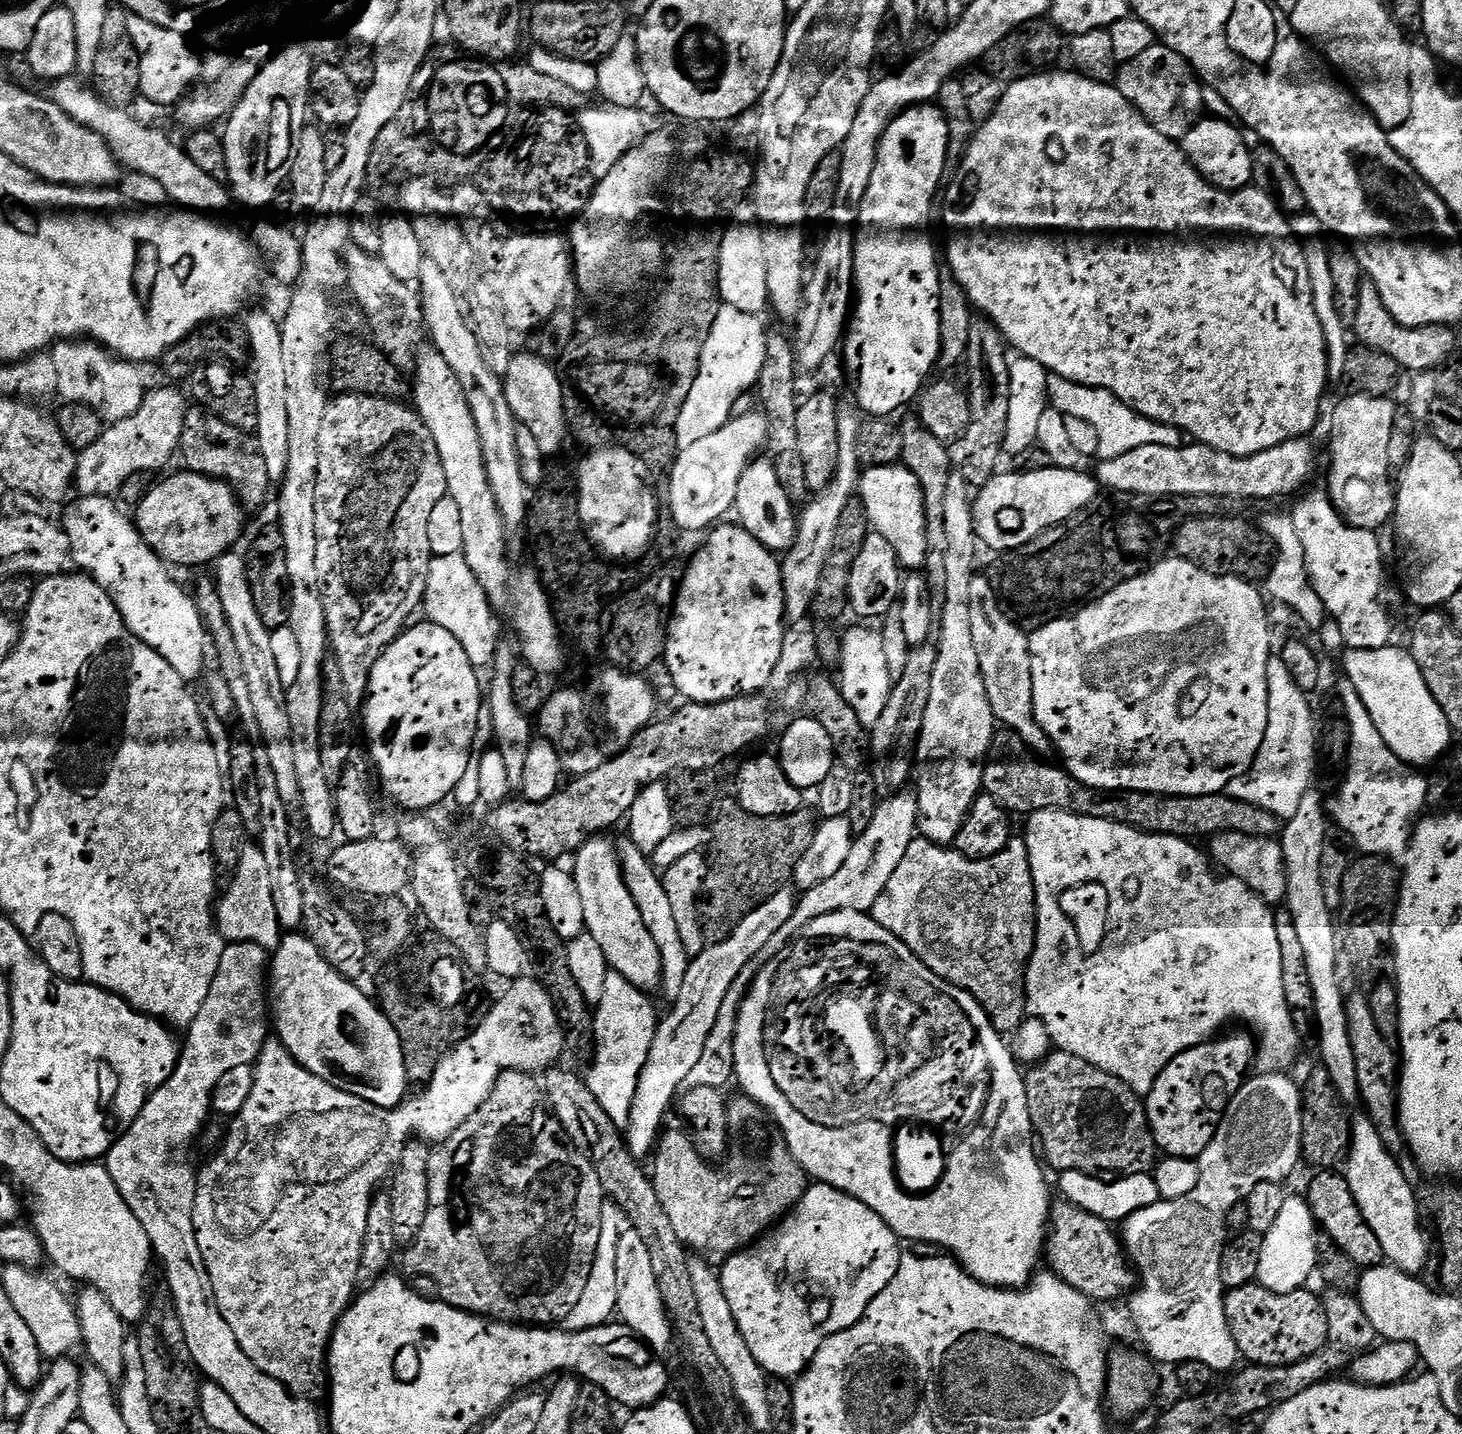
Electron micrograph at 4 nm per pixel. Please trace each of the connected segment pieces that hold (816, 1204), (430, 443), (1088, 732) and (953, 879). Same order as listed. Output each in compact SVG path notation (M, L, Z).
M816 1182L804 1193L804 1197L796 1203L795 1208L783 1220L779 1221L767 1235L757 1240L755 1244L749 1244L747 1248L727 1257L719 1269L726 1302L730 1302L730 1311L734 1314L734 1322L738 1322L738 1330L742 1330L742 1338L746 1338L746 1346L750 1346L750 1354L754 1354L754 1358L764 1367L769 1377L789 1376L789 1378L795 1378L801 1376L807 1370L814 1354L818 1354L822 1342L826 1342L826 1338L857 1324L868 1312L868 1307L872 1305L874 1298L878 1298L878 1294L882 1294L882 1290L886 1290L886 1286L890 1286L894 1274L898 1274L902 1255L900 1247L902 1247L900 1237L894 1234L894 1230L890 1230L890 1226L886 1226L886 1222L882 1222L882 1218L878 1218L878 1214L874 1214L874 1210L870 1210L870 1206L858 1202L858 1198L854 1198L834 1186Z
M340 394L329 403L326 418L322 418L322 431L318 433L318 478L316 479L316 509L314 510L314 530L316 531L316 549L318 550L318 582L326 610L328 642L334 653L334 663L342 674L346 702L350 702L350 706L354 710L359 709L367 697L368 683L370 674L374 670L374 662L378 662L380 655L395 642L397 636L413 619L411 616L418 612L424 603L424 591L433 557L430 550L430 513L433 512L434 506L438 506L438 502L442 502L442 498L448 495L446 470L442 470L442 458L438 454L438 446L419 412L415 407L408 405L407 408L406 405L407 403L389 400L383 396Z
M1157 559L1147 570L1119 584L1100 600L1091 601L1060 620L1050 622L1045 628L1035 629L1028 638L1030 670L1034 678L1034 714L1038 726L1042 726L1050 738L1053 749L1057 753L1060 751L1066 771L1078 782L1091 788L1101 788L1103 792L1138 790L1163 796L1215 796L1223 793L1232 779L1251 770L1266 735L1266 666L1273 652L1268 612L1264 609L1265 597L1262 592L1260 597L1255 583L1239 580L1236 576L1215 576L1194 566L1189 560L1171 559Z
M923 838L910 842L906 858L886 882L886 890L874 902L871 913L894 938L898 938L945 984L953 984L970 994L986 1010L994 1030L1011 1034L1026 1019L1024 970L1032 961L1036 945L1036 891L1030 870L1028 847L1023 838L1013 838L997 856L971 860L951 847Z

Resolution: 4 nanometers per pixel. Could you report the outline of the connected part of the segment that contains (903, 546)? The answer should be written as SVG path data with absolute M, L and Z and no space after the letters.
M900 464L865 467L858 481L858 500L864 506L864 513L868 516L871 531L886 538L886 542L890 542L890 546L894 546L894 554L900 559L901 565L908 570L923 569L929 549L928 519L924 509L924 491L918 478L914 478L912 471Z

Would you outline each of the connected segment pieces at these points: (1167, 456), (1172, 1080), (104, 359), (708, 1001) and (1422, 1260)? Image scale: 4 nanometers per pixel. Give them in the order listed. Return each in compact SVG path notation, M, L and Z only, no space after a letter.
M1311 439L1287 440L1270 450L1262 450L1253 456L1231 456L1195 442L1178 448L1170 446L1138 446L1130 454L1122 454L1113 460L1100 460L1094 475L1101 485L1116 492L1133 492L1136 496L1226 496L1240 500L1272 500L1275 496L1288 496L1296 492L1312 476L1316 464L1316 452Z
M1251 1035L1223 1036L1178 1054L1158 1074L1158 1082L1154 1082L1154 1090L1146 1098L1146 1107L1156 1147L1161 1153L1187 1160L1199 1158L1206 1146L1210 1146L1228 1103L1244 1085L1256 1058L1257 1045Z
M84 338L65 340L55 345L50 355L58 373L58 396L64 404L84 404L87 408L93 408L105 425L117 424L130 418L136 413L138 406L142 406L146 387L144 388L144 376L140 373L143 372L141 365L119 359L107 348Z
M791 887L781 888L757 910L751 911L731 932L729 938L707 945L704 951L689 963L681 993L669 1007L672 1009L669 1010L668 1017L665 1020L663 1017L656 1025L649 1057L646 1058L646 1064L638 1078L637 1092L634 1094L626 1127L629 1156L644 1158L647 1152L649 1155L653 1151L662 1132L660 1126L664 1122L664 1115L671 1104L673 1107L690 1070L701 1060L706 1038L710 1037L710 1032L714 1029L714 1022L717 1021L730 986L738 978L742 968L760 952L772 935L790 920L796 909L796 901L795 891Z
M1367 1114L1359 1115L1353 1115L1350 1120L1350 1143L1342 1168L1350 1194L1354 1194L1354 1202L1358 1202L1362 1218L1366 1218L1366 1226L1374 1230L1374 1238L1378 1238L1382 1246L1385 1261L1399 1272L1419 1277L1420 1271L1430 1264L1430 1240L1422 1227L1416 1188L1400 1169L1397 1157L1385 1147L1372 1119Z

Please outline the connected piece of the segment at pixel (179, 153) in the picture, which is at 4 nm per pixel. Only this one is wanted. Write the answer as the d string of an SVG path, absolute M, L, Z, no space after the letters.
M76 78L57 80L51 85L50 98L70 118L82 126L102 134L102 138L112 145L121 165L129 172L141 172L156 179L164 187L169 201L184 210L197 214L216 214L230 204L230 192L221 181L215 180L206 170L198 167L183 147L180 148L164 132L147 128L140 120L135 120L123 107L110 104L99 92L91 87L83 88Z

